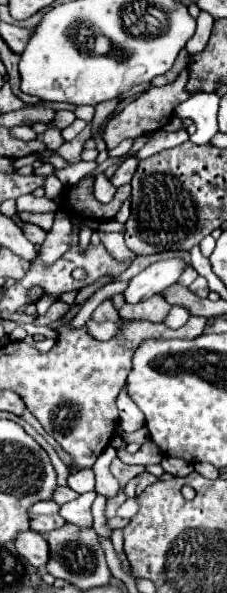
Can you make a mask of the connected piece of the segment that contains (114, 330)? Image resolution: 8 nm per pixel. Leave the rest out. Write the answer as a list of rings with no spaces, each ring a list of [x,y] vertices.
[[[87,319],[85,327],[87,327],[87,333],[99,341],[109,341],[113,337],[119,335],[119,331],[123,329],[123,321],[95,321],[95,319]]]

